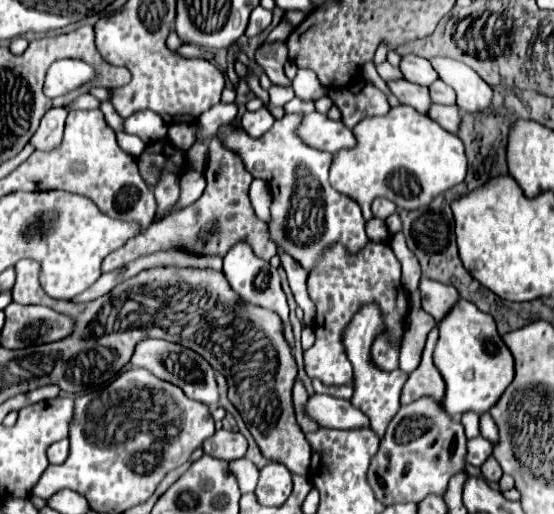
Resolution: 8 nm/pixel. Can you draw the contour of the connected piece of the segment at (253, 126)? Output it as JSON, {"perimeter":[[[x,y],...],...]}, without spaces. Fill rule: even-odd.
{"perimeter":[[[261,108],[257,112],[245,112],[241,118],[241,126],[249,136],[261,136],[273,126],[275,118],[267,108]]]}

